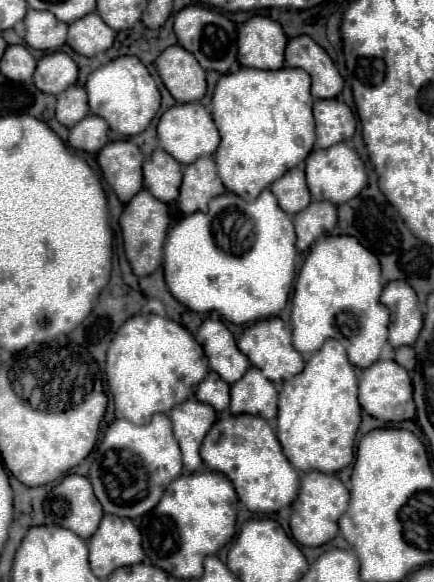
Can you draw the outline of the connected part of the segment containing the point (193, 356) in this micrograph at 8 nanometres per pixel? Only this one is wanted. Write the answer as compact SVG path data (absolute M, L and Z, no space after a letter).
M133 315L129 317L121 329L115 333L109 349L107 349L107 385L115 401L115 413L135 425L147 425L155 413L167 413L173 405L189 399L195 387L203 381L209 371L209 361L201 345L193 339L193 335L179 323L159 317L159 315Z

